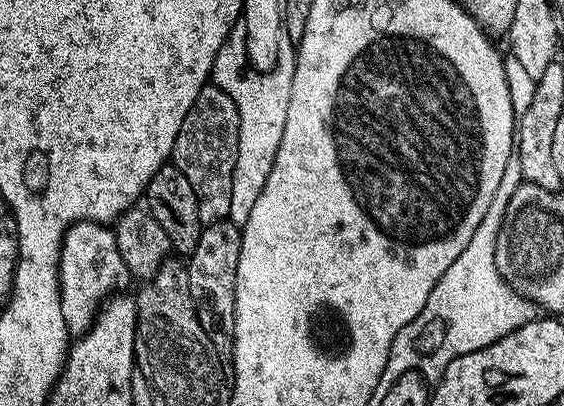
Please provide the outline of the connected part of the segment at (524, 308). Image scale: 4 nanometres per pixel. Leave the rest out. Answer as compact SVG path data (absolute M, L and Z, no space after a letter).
M504 196L493 198L491 207L487 207L475 231L477 241L471 241L473 249L459 255L459 259L451 263L453 269L447 267L431 291L423 311L419 311L419 315L415 315L415 319L411 319L411 323L407 323L407 327L395 335L389 348L389 362L385 365L386 378L416 371L426 382L436 382L455 359L503 339L503 335L523 327L523 323L534 318L533 302L519 296L509 282L502 279L495 263L495 252L489 253L489 241L497 241L501 230L497 217L504 219L505 203Z

